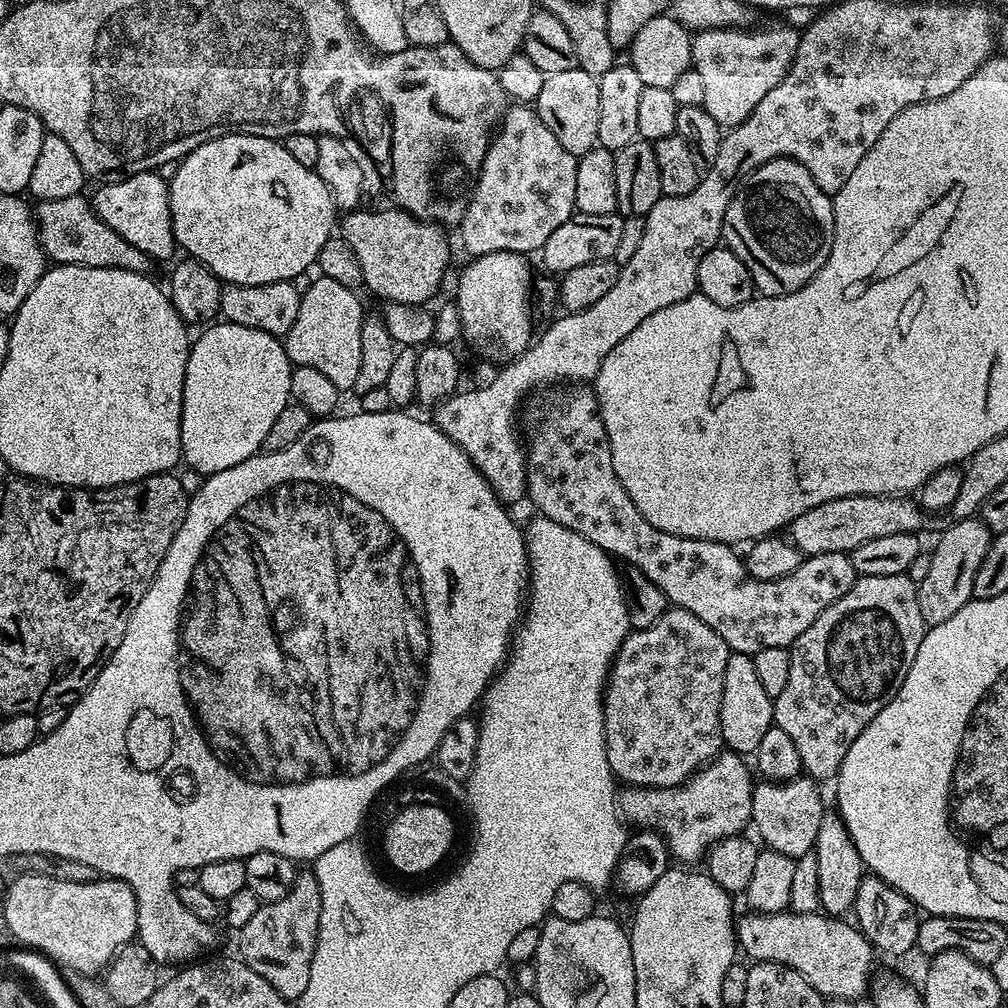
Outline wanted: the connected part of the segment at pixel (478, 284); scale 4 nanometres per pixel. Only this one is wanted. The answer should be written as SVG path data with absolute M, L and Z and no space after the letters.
M495 252L494 254L482 254L481 256L469 259L468 265L460 272L460 277L456 280L456 296L454 303L460 315L462 340L469 344L478 355L484 360L489 360L495 366L509 364L511 360L516 360L528 348L534 339L532 332L532 294L534 295L534 277L532 278L532 268L528 265L529 257L518 252Z

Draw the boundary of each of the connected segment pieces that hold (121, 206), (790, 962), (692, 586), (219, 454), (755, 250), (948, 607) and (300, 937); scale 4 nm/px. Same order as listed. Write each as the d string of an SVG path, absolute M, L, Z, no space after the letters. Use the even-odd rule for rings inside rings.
M159 171L133 172L123 178L104 182L96 192L96 197L91 197L90 203L96 209L98 218L126 238L130 246L138 246L148 255L149 261L171 261L177 255L178 245L172 233L172 215L168 201L169 181L160 177ZM173 255L173 256L172 256ZM172 256L172 257L171 257Z
M791 910L783 912L754 912L749 911L748 916L739 917L736 920L736 939L738 941L738 948L741 953L744 952L749 956L747 959L752 962L759 962L762 964L781 964L790 970L794 970L798 974L802 974L802 978L806 978L806 982L810 982L810 986L814 986L814 990L818 990L820 995L828 1000L858 1000L861 999L869 991L870 981L873 979L874 971L872 972L872 956L874 957L874 949L872 943L867 940L859 927L855 923L849 922L847 919L837 918L835 915L827 915L823 911L811 912L810 914L798 914Z
M572 386L567 390L569 392L558 393L549 402L549 412L537 422L532 441L527 441L527 499L532 500L539 515L558 522L558 526L566 526L566 530L574 530L574 534L582 534L582 538L594 542L594 546L611 554L617 561L625 560L625 565L642 570L642 574L666 594L669 605L690 610L694 618L702 618L702 622L721 636L732 652L754 654L758 650L770 650L770 646L791 649L796 640L814 626L818 614L822 614L826 606L834 606L834 602L854 586L858 573L847 552L810 556L801 559L798 570L786 574L786 578L759 580L745 573L741 553L733 545L682 538L678 534L666 534L666 530L658 530L658 526L650 526L650 522L642 518L642 510L630 502L630 494L626 494L614 470L610 438L600 417L600 403L595 391L588 386Z
M216 322L205 327L200 337L191 341L188 349L188 361L186 362L186 378L184 379L184 409L182 410L182 422L180 423L180 450L183 463L189 464L196 472L201 472L201 477L207 478L215 472L230 470L230 466L238 466L238 462L246 462L246 458L257 455L264 447L264 439L270 431L270 426L282 414L284 407L289 404L292 391L290 390L290 378L294 365L288 361L288 355L283 343L277 337L266 334L262 330L250 330L246 326L238 326L227 322Z
M771 160L752 171L730 202L723 243L750 270L757 293L785 296L810 282L830 258L834 242L832 196L814 182L810 170L796 160Z
M969 518L949 523L949 528L941 534L936 540L936 545L930 549L930 571L927 572L926 578L916 585L918 594L918 610L922 610L922 618L925 625L941 624L946 622L946 618L951 618L962 610L972 601L974 590L974 578L978 578L978 566L982 566L982 558L986 558L986 550L990 550L992 545L993 532L988 529L988 525L980 518Z
M301 871L286 895L261 903L258 914L238 929L239 959L248 964L254 974L262 974L262 978L290 1002L299 1000L306 990L306 982L310 982L310 962L314 958L321 910L322 898L315 871Z

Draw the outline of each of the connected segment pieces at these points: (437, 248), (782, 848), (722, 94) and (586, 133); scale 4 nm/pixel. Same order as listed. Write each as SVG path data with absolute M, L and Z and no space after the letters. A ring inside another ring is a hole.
M395 206L384 208L381 212L364 212L365 210L352 210L348 216L339 221L338 232L354 250L362 265L363 287L369 288L376 296L381 296L381 301L393 304L419 304L427 305L428 299L440 288L444 275L448 272L448 259L452 256L452 248L448 245L448 236L439 224L429 224L426 220L419 220L409 212Z
M807 774L792 780L764 780L752 790L752 823L756 828L759 843L765 849L786 854L791 860L802 858L802 854L813 851L818 837L818 826L826 811L821 785Z
M772 24L769 28L708 28L705 32L697 32L692 37L692 67L698 70L702 78L704 93L703 107L714 122L718 122L721 129L727 130L746 122L750 114L754 114L754 106L786 78L790 66L796 57L800 32L792 29L788 24Z
M578 66L570 70L549 72L542 82L542 90L536 99L534 111L542 118L542 122L546 122L550 134L554 134L558 143L565 150L570 150L574 157L585 156L591 148L597 147L599 89L599 79L586 74L586 70Z

